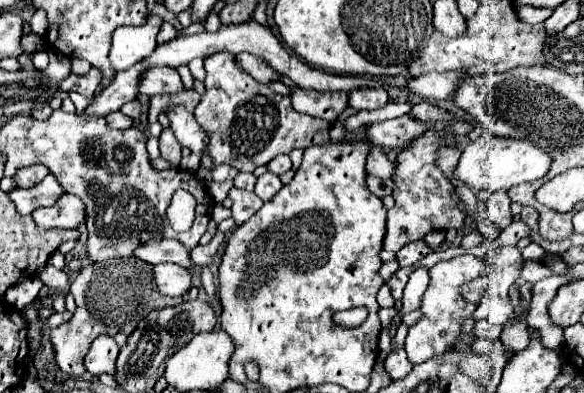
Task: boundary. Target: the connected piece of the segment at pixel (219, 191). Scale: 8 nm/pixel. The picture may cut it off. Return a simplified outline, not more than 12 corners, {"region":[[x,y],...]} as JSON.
{"region":[[233,180],[212,182],[208,191],[215,204],[221,204]]}

